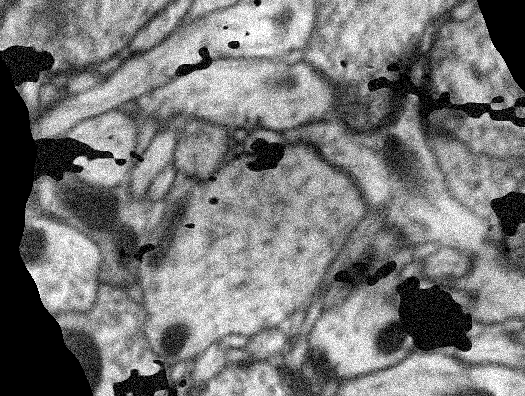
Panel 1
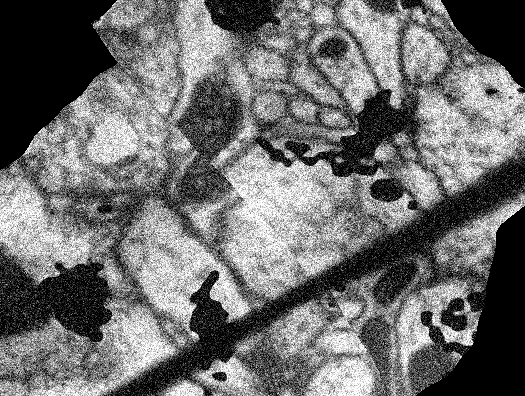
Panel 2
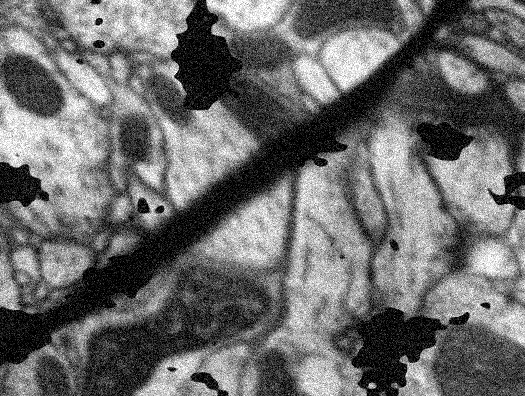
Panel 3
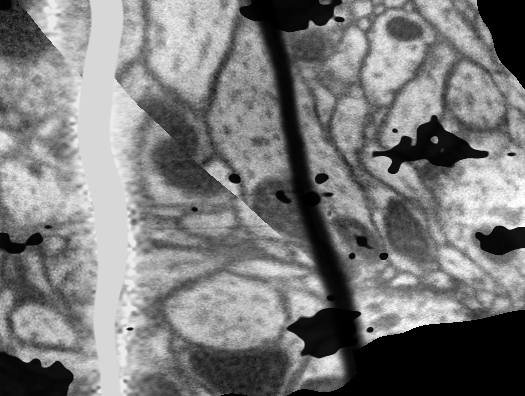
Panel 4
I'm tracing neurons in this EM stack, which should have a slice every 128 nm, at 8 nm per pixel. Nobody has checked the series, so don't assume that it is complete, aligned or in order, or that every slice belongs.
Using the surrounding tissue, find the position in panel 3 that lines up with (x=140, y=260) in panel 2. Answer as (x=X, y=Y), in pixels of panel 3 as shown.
(x=345, y=273)

